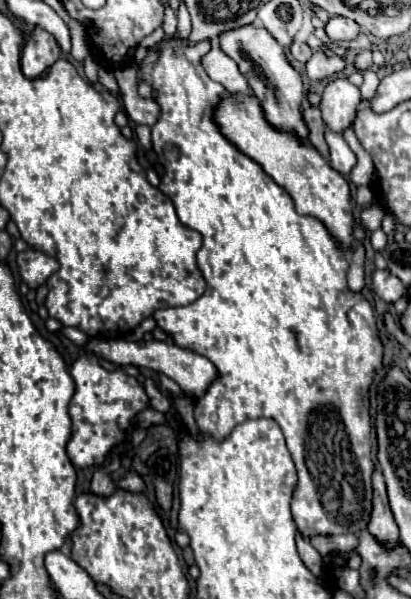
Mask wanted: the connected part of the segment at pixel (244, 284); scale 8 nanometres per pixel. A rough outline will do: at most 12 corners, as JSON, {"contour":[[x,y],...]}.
{"contour":[[210,39],[150,47],[160,191],[204,295],[152,317],[278,421],[304,537],[372,511],[374,311],[222,135]]}

